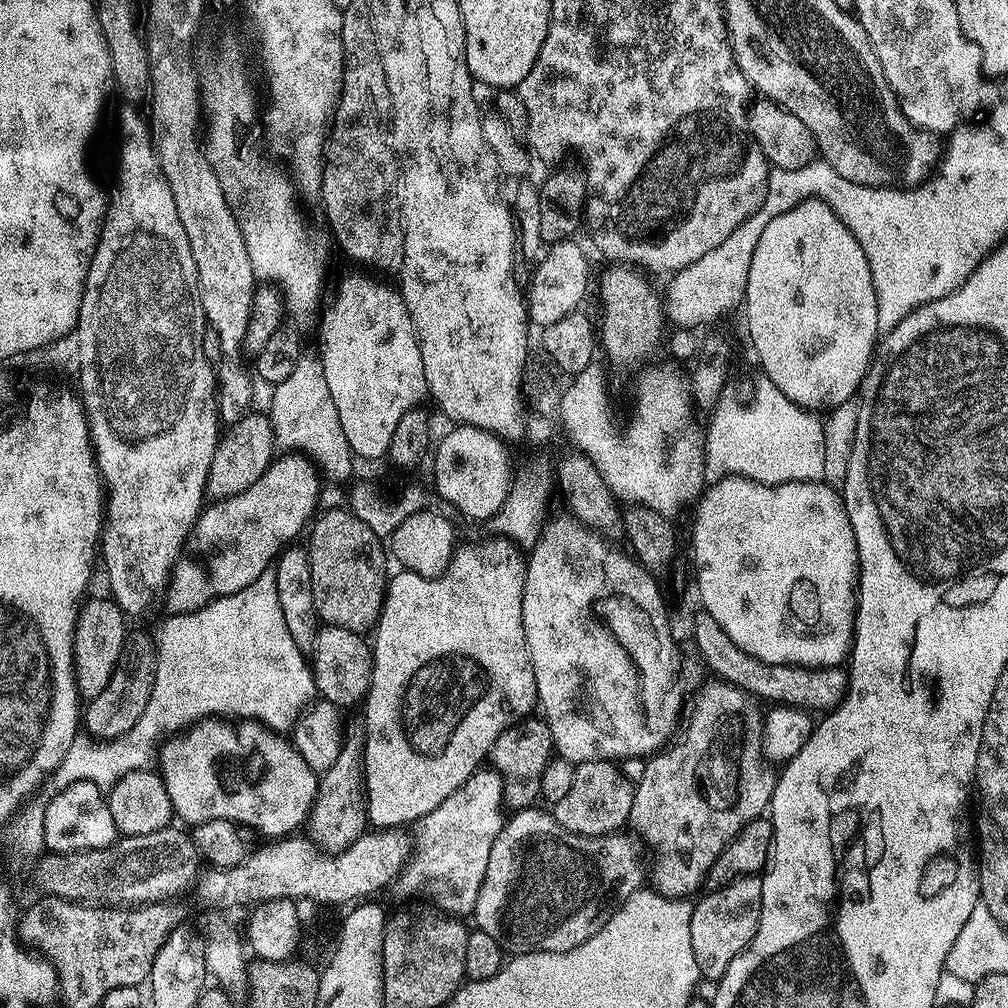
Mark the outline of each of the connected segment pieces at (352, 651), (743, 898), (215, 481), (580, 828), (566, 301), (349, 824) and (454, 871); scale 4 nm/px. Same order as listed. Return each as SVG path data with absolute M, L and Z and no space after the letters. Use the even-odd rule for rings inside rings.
M324 624L317 627L314 646L310 653L312 677L319 699L329 700L341 710L351 704L359 705L372 685L372 649L359 632L342 630L342 626Z
M759 875L738 878L718 890L701 895L692 904L690 946L694 946L694 962L698 962L698 970L705 981L712 980L711 982L718 982L724 977L726 966L730 966L730 962L734 962L734 958L738 958L738 954L742 954L742 950L746 950L746 946L754 938L761 918L762 882Z
M257 410L249 411L248 415L231 427L229 434L216 446L214 462L210 462L210 474L208 475L209 497L216 500L225 500L228 496L242 494L266 474L266 470L273 462L278 452L276 434L272 429L272 421Z
M591 760L576 765L574 786L554 805L556 821L576 836L606 836L621 831L628 824L634 791L631 783L624 781L617 765L611 760Z
M575 239L560 240L547 249L545 258L535 265L532 285L526 289L528 318L541 329L566 318L566 314L577 311L588 292L588 256Z
M345 719L342 724L340 749L338 758L334 758L334 766L319 777L318 787L314 792L314 801L310 815L306 820L306 828L310 838L326 852L340 852L364 835L369 827L366 815L366 797L362 787L362 765L364 763L364 726L359 719Z
M484 766L477 770L474 775L442 806L438 806L430 814L426 814L419 821L414 832L415 855L410 860L410 872L416 879L416 884L425 892L427 899L437 908L443 908L445 912L461 918L475 913L478 902L478 890L482 890L482 882L486 878L486 866L490 863L490 850L494 850L494 842L503 831L506 823L506 803L504 800L504 779L500 773L491 767Z

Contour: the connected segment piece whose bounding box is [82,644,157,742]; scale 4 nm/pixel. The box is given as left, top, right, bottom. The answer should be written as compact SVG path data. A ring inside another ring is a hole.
M136 644L127 649L122 663L117 668L111 686L107 691L91 697L82 712L82 724L89 728L103 742L118 740L127 735L133 726L142 718L146 702L150 702L156 677L157 653L148 644Z

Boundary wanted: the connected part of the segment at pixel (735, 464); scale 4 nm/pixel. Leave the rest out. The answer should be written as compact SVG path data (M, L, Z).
M763 374L757 376L740 376L729 379L728 385L722 390L722 394L718 398L716 407L710 413L712 421L708 424L708 437L705 435L702 440L702 449L704 456L704 478L708 482L727 481L729 478L743 478L746 481L752 481L756 485L787 485L787 484L811 484L813 482L823 481L824 467L826 466L826 450L824 449L824 425L821 417L815 411L807 408L800 408L794 402L790 402L790 398L786 398L786 394L782 394L782 390L778 390L778 386L774 386L774 382L770 382L770 378Z

